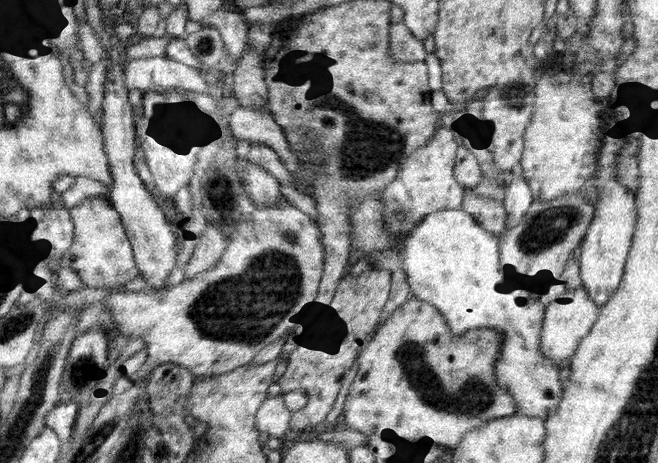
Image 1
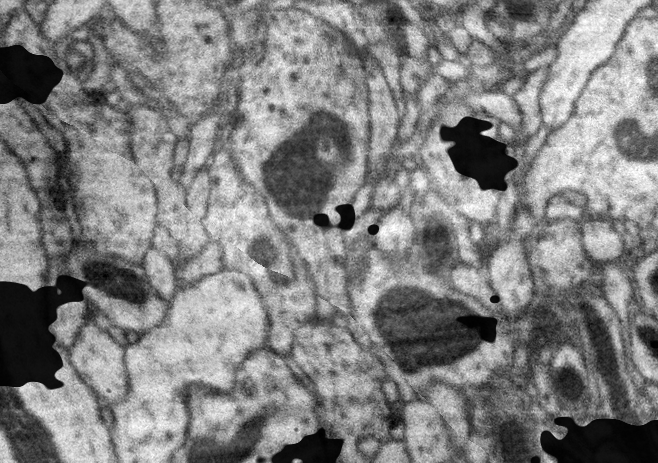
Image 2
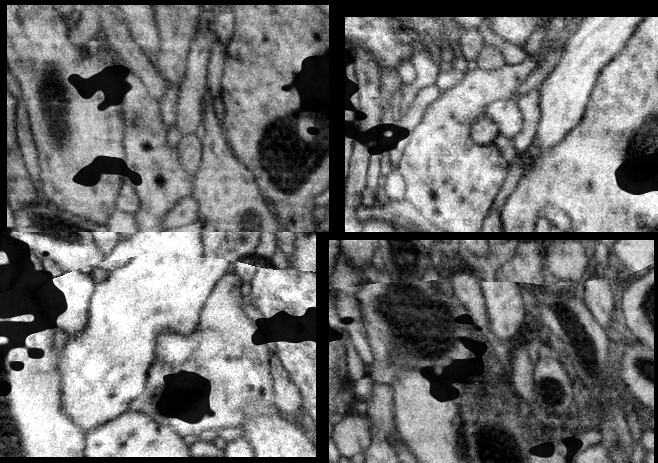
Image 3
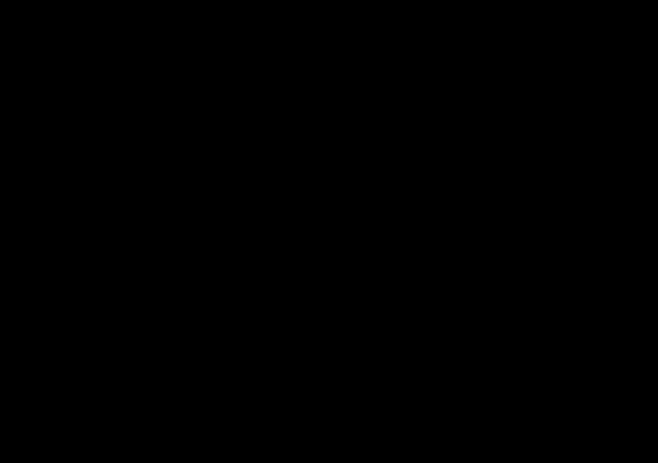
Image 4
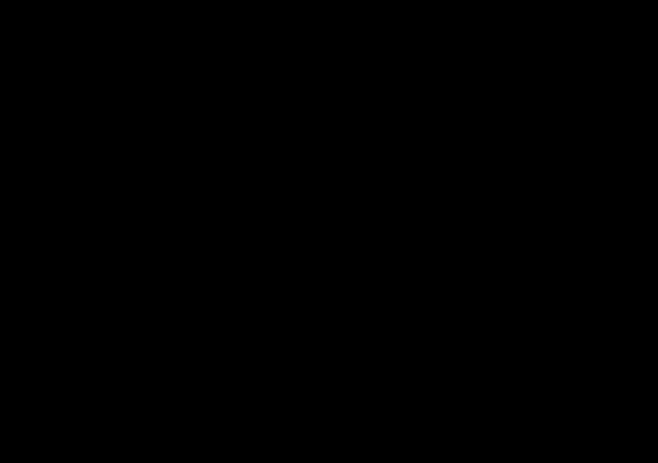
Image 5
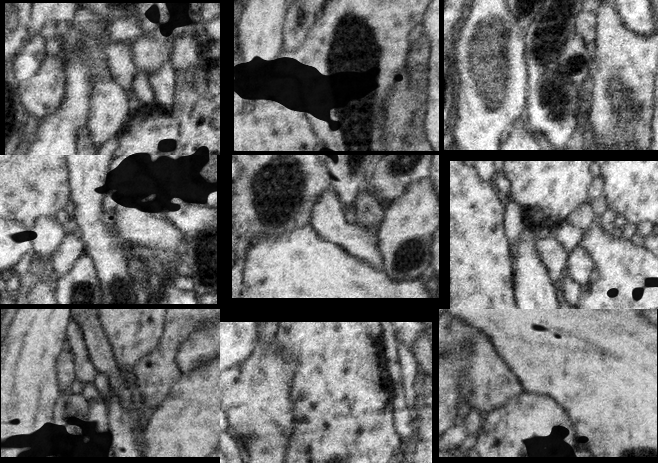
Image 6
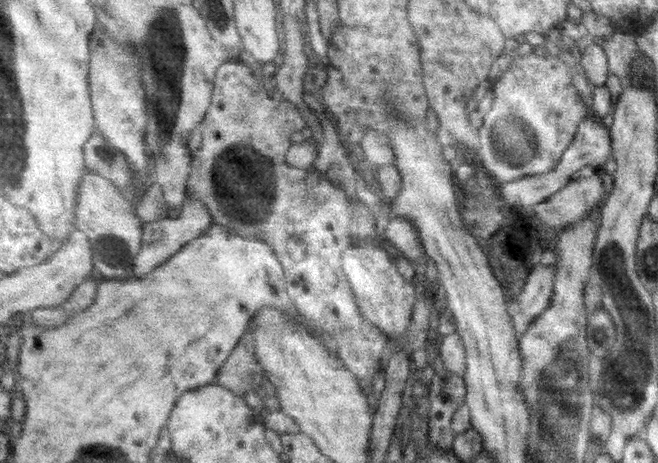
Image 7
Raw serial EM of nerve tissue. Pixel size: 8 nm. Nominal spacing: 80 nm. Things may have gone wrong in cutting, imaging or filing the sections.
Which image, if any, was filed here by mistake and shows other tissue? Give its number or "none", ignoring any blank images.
none

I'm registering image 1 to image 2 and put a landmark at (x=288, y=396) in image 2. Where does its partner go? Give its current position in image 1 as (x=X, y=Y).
(x=392, y=345)

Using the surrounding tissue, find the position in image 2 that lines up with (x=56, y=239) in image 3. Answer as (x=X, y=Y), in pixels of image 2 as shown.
(x=107, y=289)

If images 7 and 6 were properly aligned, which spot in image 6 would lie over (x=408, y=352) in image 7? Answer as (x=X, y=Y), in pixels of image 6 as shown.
(x=112, y=370)

